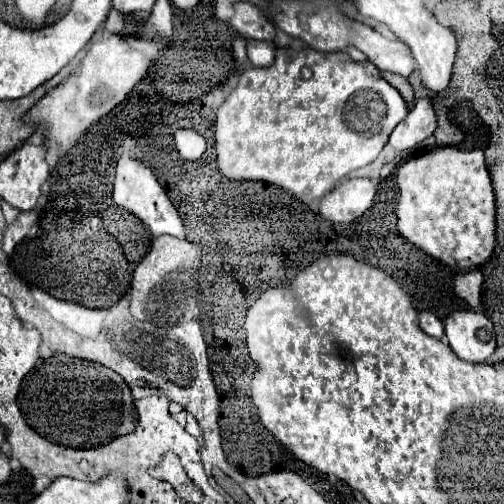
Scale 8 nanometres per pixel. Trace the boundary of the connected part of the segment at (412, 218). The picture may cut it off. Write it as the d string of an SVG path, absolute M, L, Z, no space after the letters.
M437 148L407 160L397 170L399 202L397 202L397 230L419 250L445 262L453 270L471 270L483 266L495 246L495 200L491 178L483 160L481 150L459 150L459 148Z

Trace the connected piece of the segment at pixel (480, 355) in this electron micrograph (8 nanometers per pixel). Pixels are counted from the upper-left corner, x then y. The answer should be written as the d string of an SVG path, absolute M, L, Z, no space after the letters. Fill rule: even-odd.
M455 312L445 320L445 336L453 352L469 362L483 364L495 352L495 330L487 316L467 312Z

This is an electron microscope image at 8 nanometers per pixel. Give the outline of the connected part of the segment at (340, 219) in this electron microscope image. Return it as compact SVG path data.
M347 178L321 200L321 216L335 224L347 224L371 208L375 184L369 178Z

